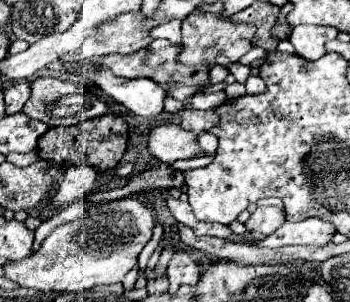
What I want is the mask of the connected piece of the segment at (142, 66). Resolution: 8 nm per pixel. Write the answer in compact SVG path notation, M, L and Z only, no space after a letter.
M153 40L147 48L135 52L135 54L129 54L129 56L111 54L111 56L103 56L103 58L101 56L95 56L95 58L89 58L89 62L101 62L103 66L109 66L109 70L113 70L113 74L121 74L125 78L145 76L145 78L151 78L153 82L158 84L175 82L188 86L206 85L210 66L206 64L185 66L177 62L176 58L180 54L181 48L181 45L171 44L167 40Z

